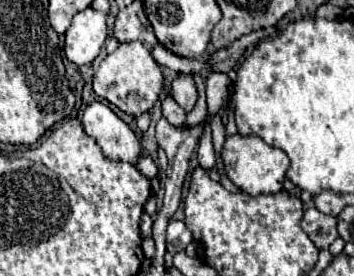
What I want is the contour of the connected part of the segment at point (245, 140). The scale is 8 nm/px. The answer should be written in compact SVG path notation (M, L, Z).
M233 134L233 136L229 136L223 144L221 158L223 158L227 178L239 190L243 190L251 196L275 194L275 192L283 190L283 180L285 180L285 172L289 168L289 158L283 150L267 146L259 136L255 136L255 134L247 134L247 136Z

